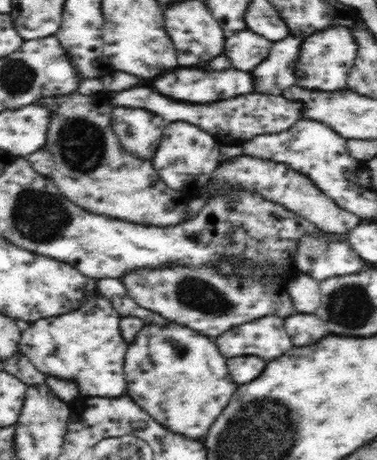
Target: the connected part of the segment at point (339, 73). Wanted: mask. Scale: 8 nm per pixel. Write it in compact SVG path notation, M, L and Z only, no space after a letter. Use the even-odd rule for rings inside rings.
M342 26L328 27L304 38L300 57L295 65L298 85L304 89L318 89L318 91L346 90L348 87L346 79L354 65L354 59L358 53L357 47L358 42L352 36L351 29Z

